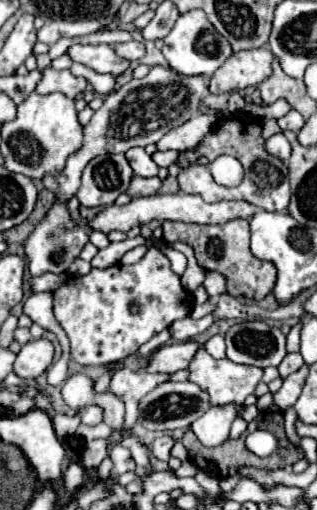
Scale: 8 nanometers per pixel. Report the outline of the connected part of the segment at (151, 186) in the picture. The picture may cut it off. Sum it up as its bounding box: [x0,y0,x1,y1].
[127,176,161,198]

